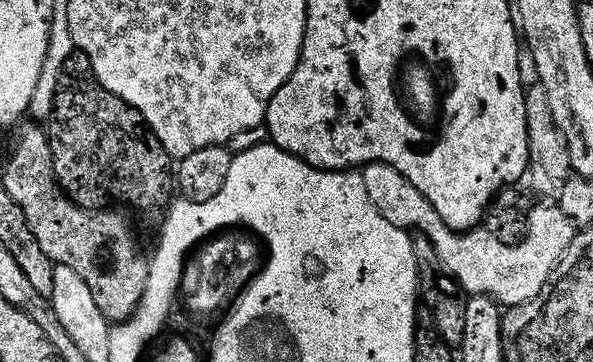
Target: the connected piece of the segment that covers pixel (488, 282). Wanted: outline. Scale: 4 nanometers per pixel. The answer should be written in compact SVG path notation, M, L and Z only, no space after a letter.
M367 168L362 171L362 176L365 192L369 196L369 200L373 200L373 208L377 208L377 212L381 212L381 216L385 216L385 220L389 220L389 224L397 224L397 228L426 236L437 252L437 260L447 273L455 277L461 289L471 296L483 294L486 298L493 298L504 307L516 306L537 296L537 292L541 291L547 278L551 275L551 270L561 260L565 248L569 248L569 244L577 232L575 223L565 216L565 212L559 210L558 205L532 205L526 211L527 234L517 245L506 246L495 240L484 228L462 232L450 230L441 220L441 216L437 216L437 212L433 205L429 204L426 196L417 192L417 188L413 188L413 184L409 184L409 180L405 180L405 176L393 168Z

